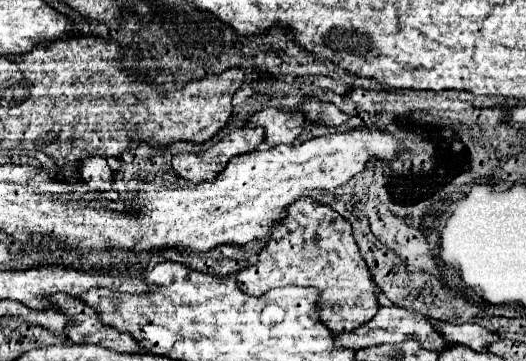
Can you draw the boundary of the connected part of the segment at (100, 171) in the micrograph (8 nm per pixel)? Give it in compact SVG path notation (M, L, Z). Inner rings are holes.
M90 156L86 158L86 162L80 168L80 176L84 178L84 182L88 184L88 188L92 192L106 192L112 190L112 182L114 182L114 172L110 170L108 162L100 156Z

